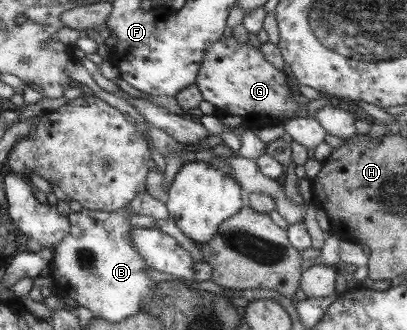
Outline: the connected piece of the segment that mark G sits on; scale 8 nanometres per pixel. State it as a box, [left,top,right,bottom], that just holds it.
[194,37,297,132]

